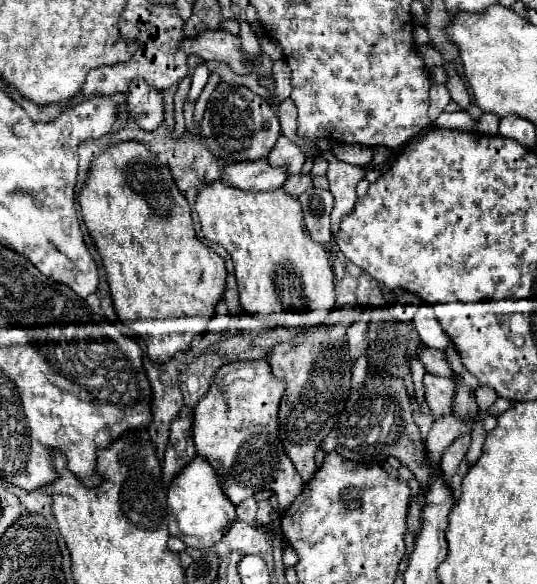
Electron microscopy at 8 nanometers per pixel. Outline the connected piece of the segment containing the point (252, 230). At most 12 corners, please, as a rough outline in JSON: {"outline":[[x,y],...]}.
{"outline":[[203,185],[205,239],[235,263],[241,307],[329,317],[327,249],[297,197]]}

